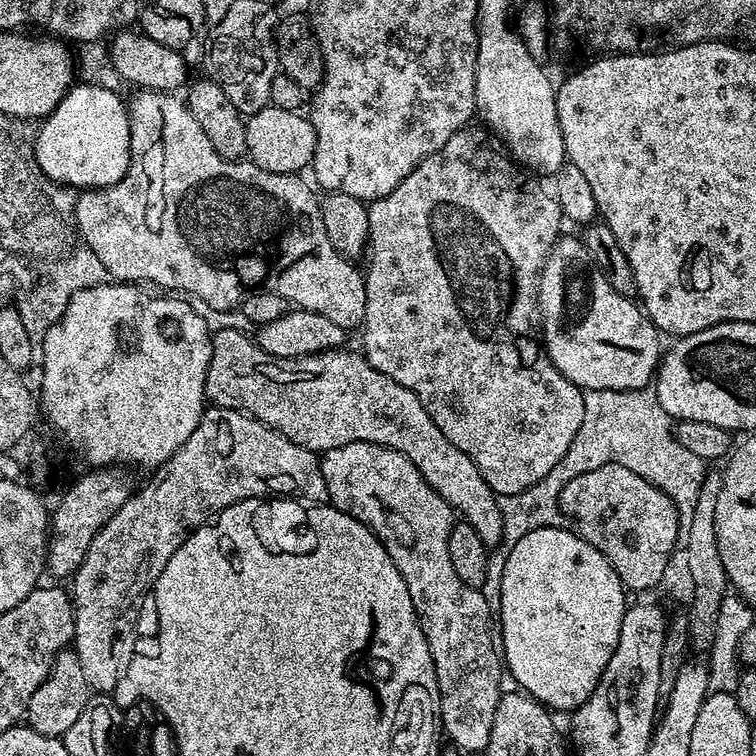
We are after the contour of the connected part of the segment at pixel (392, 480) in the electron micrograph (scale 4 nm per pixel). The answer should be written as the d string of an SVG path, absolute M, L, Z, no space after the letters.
M350 442L350 446L338 446L334 450L325 452L320 456L320 469L322 470L322 478L326 478L326 490L328 491L328 500L330 501L331 507L338 509L340 512L350 514L354 518L358 518L358 522L365 524L365 526L380 539L382 546L386 546L386 554L390 554L394 566L398 566L398 574L402 574L402 582L406 582L406 590L410 590L410 602L414 602L414 610L416 611L417 618L420 620L422 634L430 646L430 658L434 658L434 670L436 671L438 694L440 695L438 720L442 725L443 735L445 732L445 734L453 740L449 741L451 741L461 753L483 753L490 742L490 730L494 726L494 714L495 711L498 710L498 702L502 695L500 679L505 679L506 672L502 667L502 652L498 647L497 633L494 631L493 608L486 602L486 598L481 589L466 586L466 582L462 582L462 578L458 578L458 574L454 574L454 566L450 566L450 546L448 543L450 542L450 530L454 523L452 508L428 485L426 478L422 478L422 474L418 474L414 462L407 460L398 450L387 448L386 446L378 446L374 442Z

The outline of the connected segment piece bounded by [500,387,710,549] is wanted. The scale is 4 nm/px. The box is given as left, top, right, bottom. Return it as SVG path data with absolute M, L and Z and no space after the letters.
M651 387L638 392L615 392L614 390L587 390L584 392L584 417L582 426L570 442L570 450L534 486L522 490L513 496L500 497L500 509L504 519L505 549L514 546L518 538L526 538L539 528L559 528L565 523L566 517L560 510L562 486L566 486L572 478L586 474L590 470L598 470L607 464L621 464L634 474L646 478L654 486L658 486L674 503L680 512L680 540L688 539L690 524L694 510L697 509L698 494L701 493L703 480L710 468L698 454L686 450L676 441L674 421L662 410L655 391Z

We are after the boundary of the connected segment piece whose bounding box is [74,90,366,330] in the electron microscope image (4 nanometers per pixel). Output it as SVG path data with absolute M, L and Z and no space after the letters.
M140 90L135 94L137 96L132 101L129 99L126 104L130 134L132 135L130 138L132 157L128 163L128 172L118 183L112 184L108 188L81 191L74 200L76 231L79 239L87 248L94 250L94 254L98 254L98 259L101 260L102 266L106 266L109 277L116 282L143 282L145 285L155 286L160 290L171 290L173 293L183 294L193 301L201 300L206 307L213 308L216 312L228 312L231 308L232 311L239 309L240 303L244 301L250 290L256 290L263 286L267 291L286 298L301 309L327 316L331 322L336 322L345 330L359 329L364 323L366 314L365 273L361 269L359 272L352 265L355 263L351 259L341 256L338 250L334 250L334 246L326 234L326 226L322 226L320 200L312 193L313 185L311 183L308 185L306 181L300 180L304 178L296 174L287 176L262 170L247 158L239 162L222 158L218 154L218 150L214 150L214 146L210 146L210 138L206 138L206 130L202 130L202 126L198 126L198 118L194 118L187 103L179 95L151 90Z

